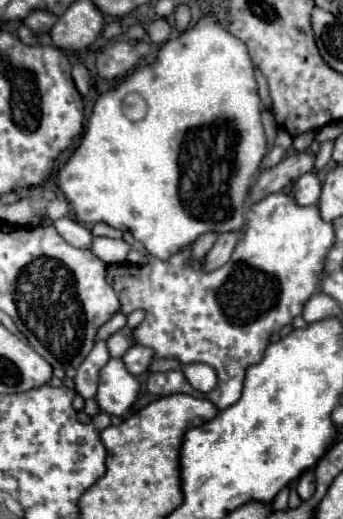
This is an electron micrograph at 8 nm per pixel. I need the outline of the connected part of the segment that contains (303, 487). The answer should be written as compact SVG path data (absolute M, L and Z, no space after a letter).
M307 470L301 478L299 478L299 484L297 484L297 492L301 496L301 500L309 500L315 492L315 474L313 470Z

